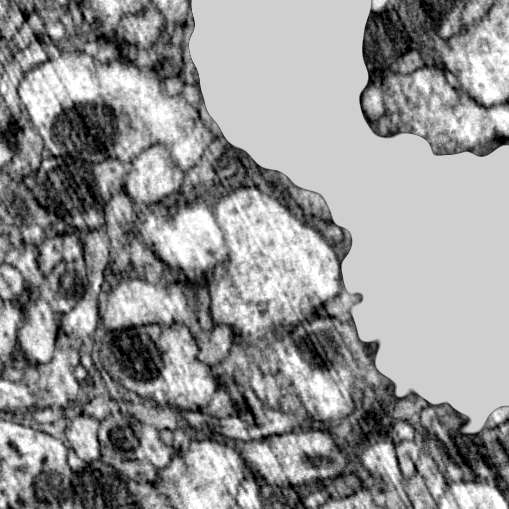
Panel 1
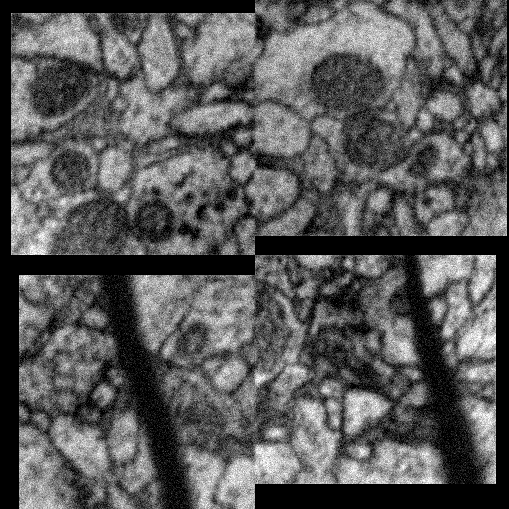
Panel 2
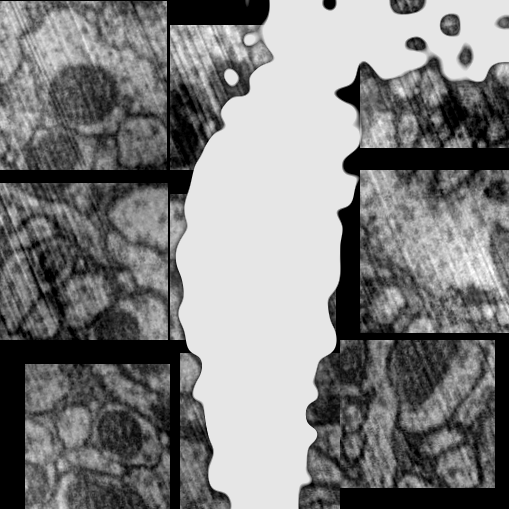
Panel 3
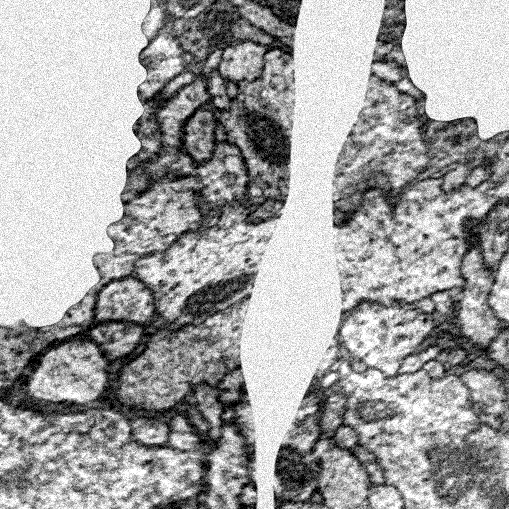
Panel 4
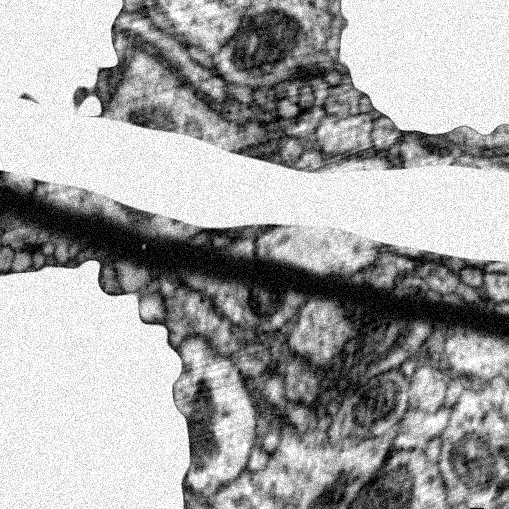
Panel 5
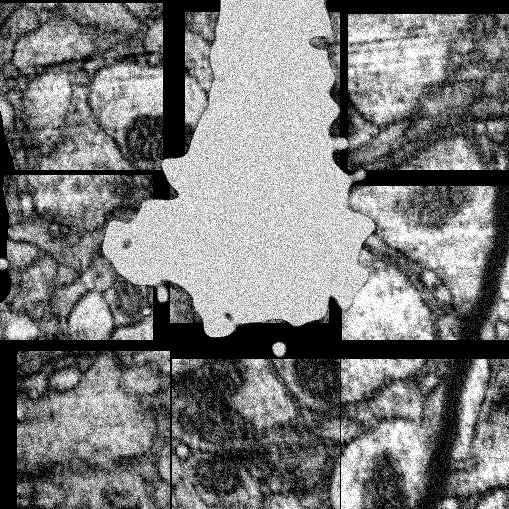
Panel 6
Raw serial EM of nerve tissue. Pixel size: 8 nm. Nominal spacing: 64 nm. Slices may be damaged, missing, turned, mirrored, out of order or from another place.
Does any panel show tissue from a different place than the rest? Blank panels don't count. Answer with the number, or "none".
4

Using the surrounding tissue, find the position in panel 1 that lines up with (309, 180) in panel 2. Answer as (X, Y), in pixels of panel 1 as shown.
(128, 224)

